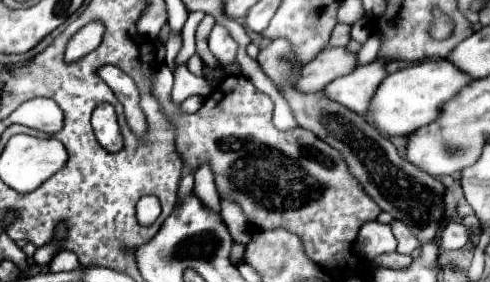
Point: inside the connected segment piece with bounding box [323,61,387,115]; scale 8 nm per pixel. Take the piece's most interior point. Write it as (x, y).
(355, 90)

